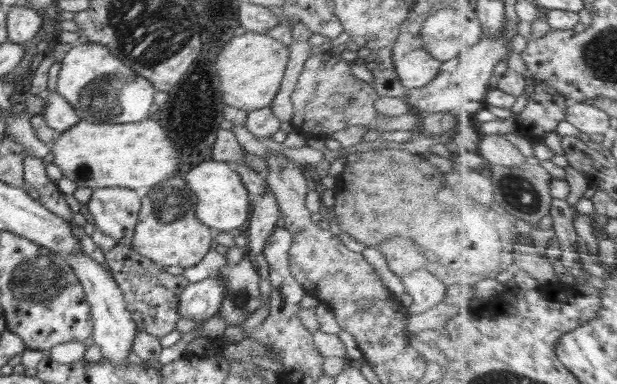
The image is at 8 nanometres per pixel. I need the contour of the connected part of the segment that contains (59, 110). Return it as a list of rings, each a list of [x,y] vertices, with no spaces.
[[[46,89],[43,97],[45,106],[41,114],[47,120],[49,127],[62,134],[64,131],[72,129],[76,123],[80,123],[81,119],[74,108],[58,92]]]

